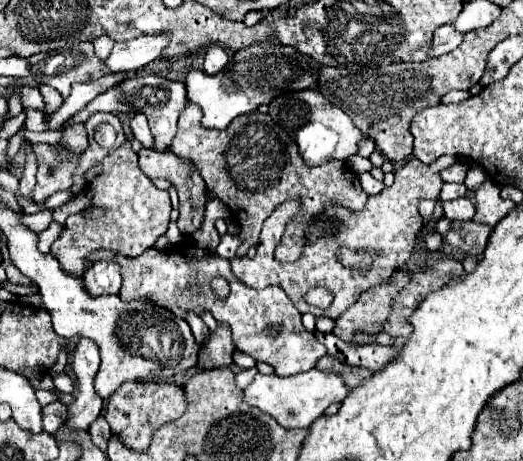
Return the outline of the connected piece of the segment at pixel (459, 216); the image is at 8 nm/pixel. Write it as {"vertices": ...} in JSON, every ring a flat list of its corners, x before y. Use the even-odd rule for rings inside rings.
{"vertices":[[469,197,443,201,443,215,451,221,469,221,475,215,475,207]]}

